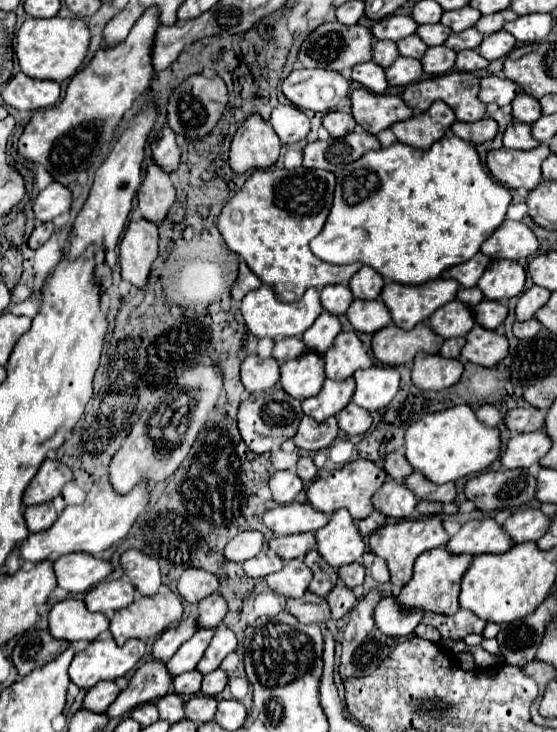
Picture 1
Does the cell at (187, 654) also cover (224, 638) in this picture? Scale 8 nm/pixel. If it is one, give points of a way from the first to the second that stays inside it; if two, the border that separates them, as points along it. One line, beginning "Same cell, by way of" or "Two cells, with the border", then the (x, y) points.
Two cells, with the border (196, 669), (196, 665), (204, 656), (216, 632), (216, 628)

